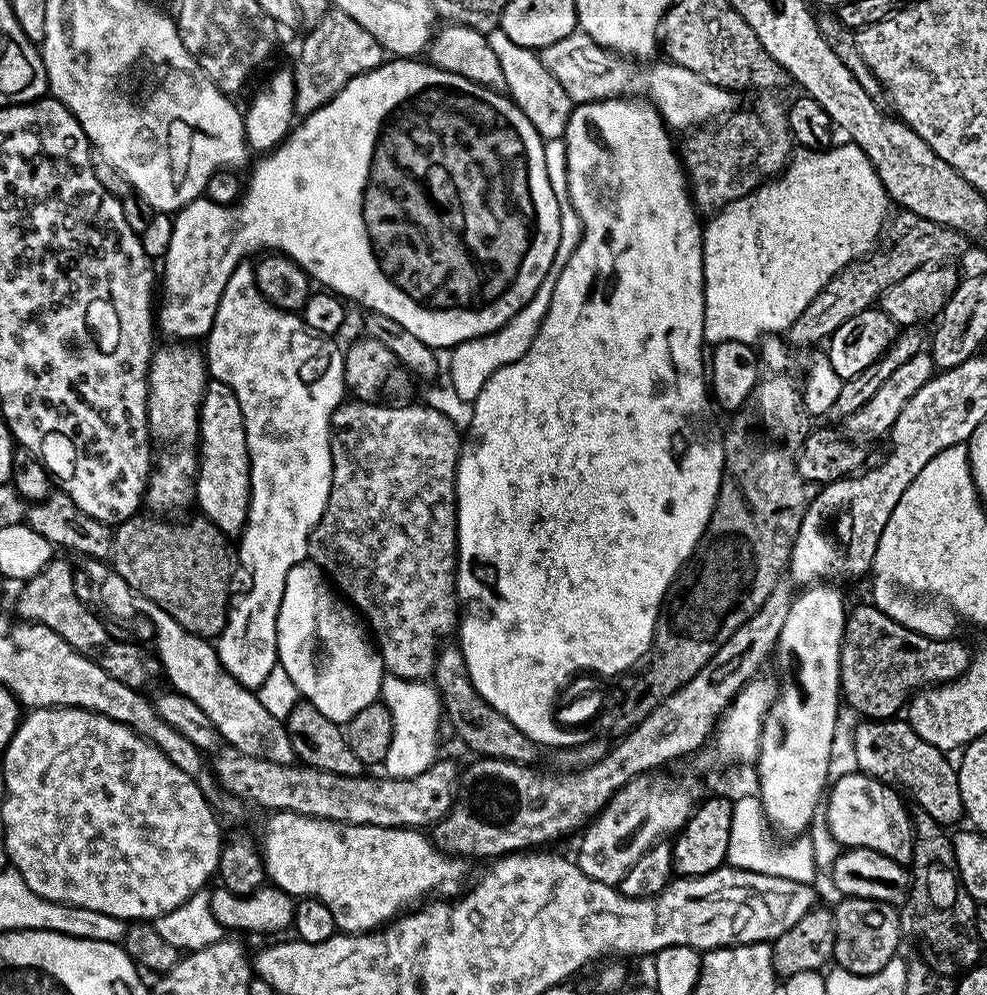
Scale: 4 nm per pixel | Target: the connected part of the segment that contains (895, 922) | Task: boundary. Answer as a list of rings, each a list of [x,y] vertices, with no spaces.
[[[843,897],[840,905],[832,908],[834,918],[835,967],[848,970],[854,975],[877,974],[901,951],[900,914],[897,905],[870,898]]]

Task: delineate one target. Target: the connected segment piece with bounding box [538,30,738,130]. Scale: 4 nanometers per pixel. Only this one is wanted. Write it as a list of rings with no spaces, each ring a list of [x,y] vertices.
[[[579,30],[566,38],[558,38],[558,42],[550,42],[550,46],[539,49],[538,55],[542,66],[566,90],[573,105],[589,104],[595,100],[643,98],[660,111],[665,124],[672,130],[696,130],[731,116],[738,108],[737,93],[733,89],[706,82],[701,72],[686,70],[686,66],[671,62],[633,62],[609,48],[598,46],[594,38]]]

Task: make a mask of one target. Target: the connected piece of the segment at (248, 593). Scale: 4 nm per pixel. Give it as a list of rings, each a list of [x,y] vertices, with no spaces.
[[[245,262],[239,264],[237,268],[230,274],[230,278],[226,282],[226,290],[222,290],[222,298],[218,302],[218,310],[212,316],[212,329],[209,330],[206,337],[206,343],[208,343],[208,348],[206,347],[206,363],[208,366],[208,375],[213,380],[221,380],[226,386],[230,386],[230,390],[234,390],[234,394],[238,398],[238,406],[242,410],[242,422],[244,423],[244,429],[246,430],[246,450],[248,451],[248,457],[250,458],[250,506],[248,507],[248,521],[244,527],[243,532],[240,533],[238,537],[238,543],[240,543],[240,552],[238,548],[238,568],[244,571],[244,576],[248,579],[248,589],[241,594],[240,597],[233,599],[228,606],[228,621],[226,626],[220,631],[219,636],[215,637],[214,647],[218,658],[222,662],[222,666],[228,673],[230,673],[234,679],[237,680],[243,688],[250,688],[257,690],[266,681],[266,676],[270,674],[272,670],[278,664],[278,657],[276,651],[278,650],[278,610],[282,606],[282,590],[286,590],[286,574],[290,574],[290,570],[296,564],[301,564],[303,560],[308,559],[308,536],[314,530],[314,526],[322,518],[322,514],[326,510],[326,502],[328,501],[328,495],[330,494],[330,486],[332,485],[332,415],[334,410],[340,407],[341,404],[345,403],[346,400],[346,389],[344,387],[344,354],[341,345],[336,345],[337,341],[331,336],[320,336],[316,332],[309,332],[308,327],[304,325],[303,319],[297,313],[294,312],[283,312],[281,308],[276,308],[260,293],[258,286],[256,285],[256,273],[254,271],[253,265],[251,263]]]

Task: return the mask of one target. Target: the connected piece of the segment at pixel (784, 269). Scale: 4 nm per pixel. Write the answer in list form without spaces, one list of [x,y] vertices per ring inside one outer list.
[[[851,142],[837,143],[835,146],[829,146],[823,150],[800,150],[789,159],[788,165],[779,176],[767,180],[759,188],[754,189],[750,194],[738,198],[738,202],[730,202],[721,212],[715,213],[712,220],[703,225],[704,229],[704,338],[709,345],[715,346],[722,342],[742,342],[743,344],[755,345],[764,339],[766,334],[780,334],[788,329],[810,306],[810,302],[850,262],[859,260],[861,256],[868,255],[876,247],[881,232],[884,231],[884,225],[889,219],[888,204],[890,197],[870,158],[859,148],[857,144]]]

